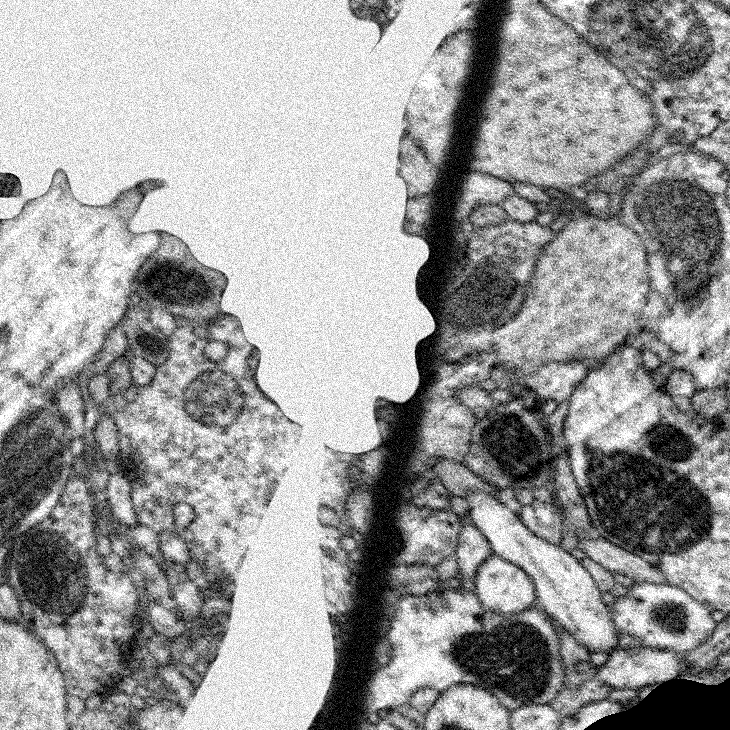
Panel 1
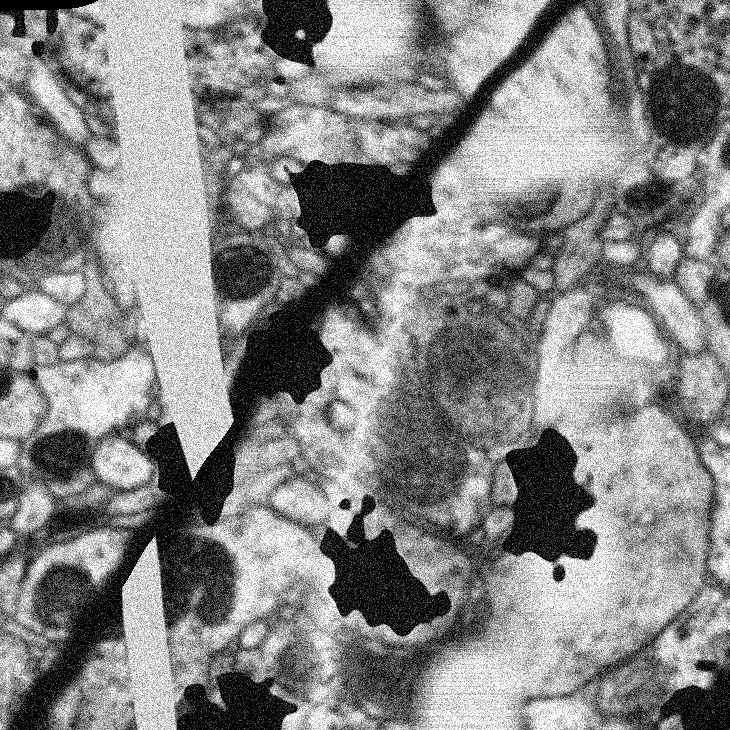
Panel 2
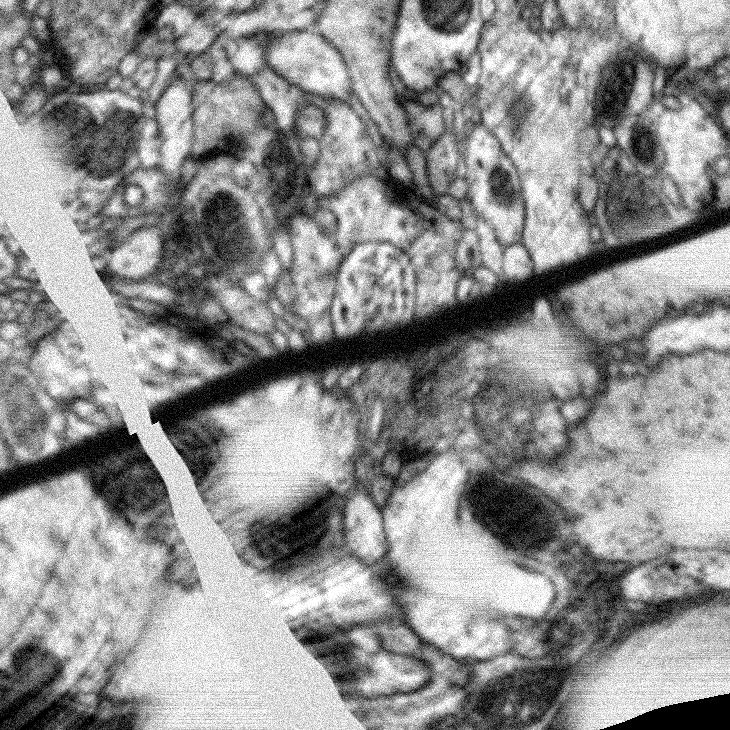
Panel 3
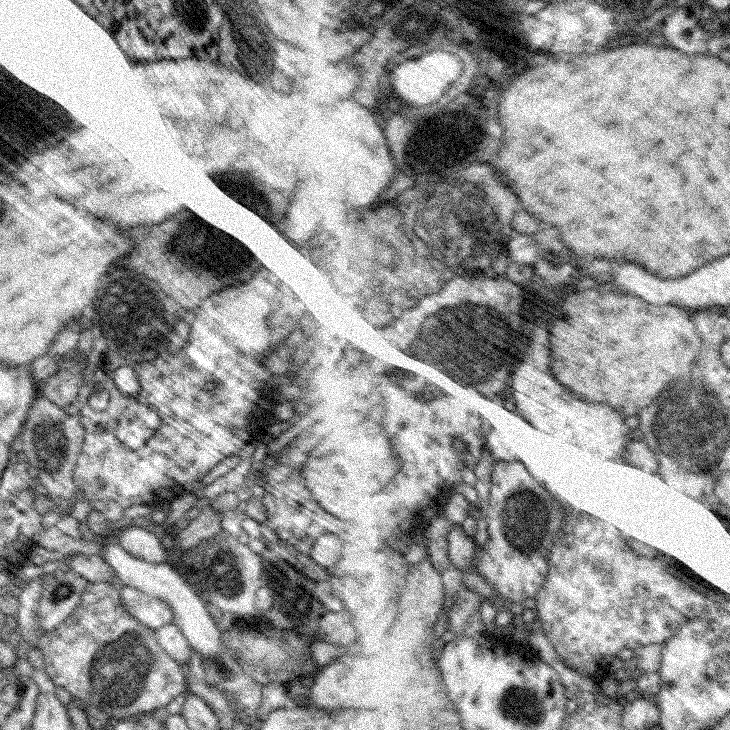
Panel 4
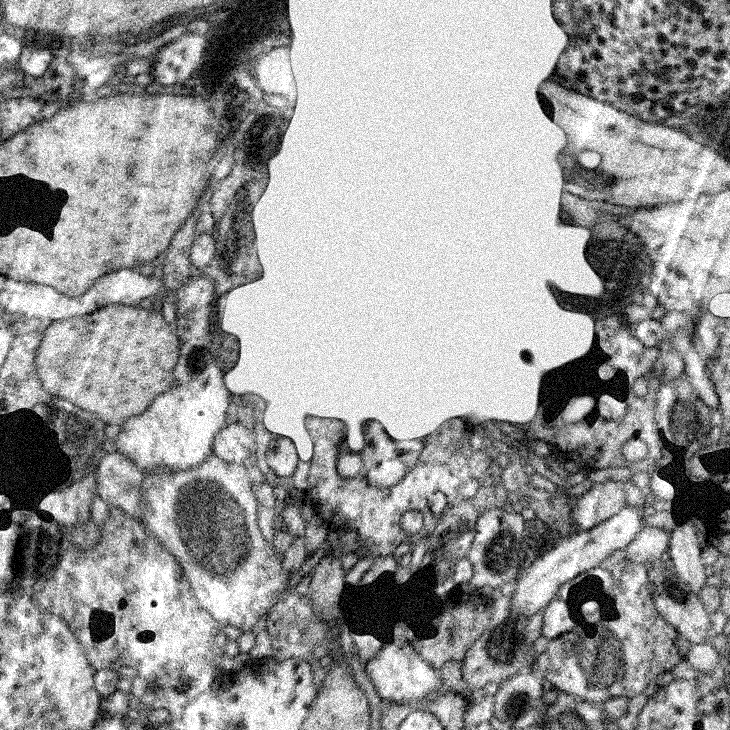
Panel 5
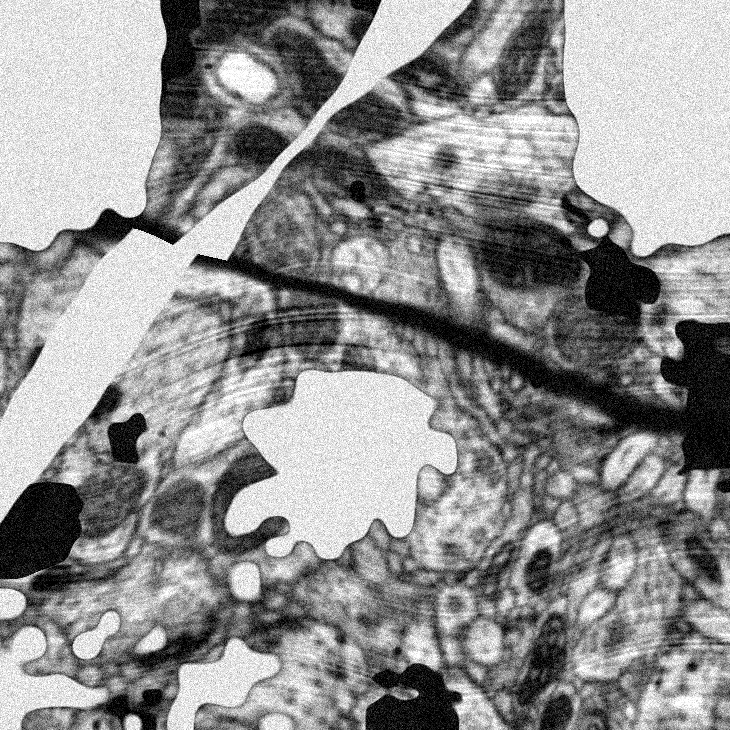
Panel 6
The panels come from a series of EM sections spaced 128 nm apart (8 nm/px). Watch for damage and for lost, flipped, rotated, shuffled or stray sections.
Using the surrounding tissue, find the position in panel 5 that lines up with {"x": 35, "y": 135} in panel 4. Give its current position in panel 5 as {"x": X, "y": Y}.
{"x": 701, "y": 138}

